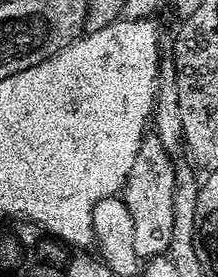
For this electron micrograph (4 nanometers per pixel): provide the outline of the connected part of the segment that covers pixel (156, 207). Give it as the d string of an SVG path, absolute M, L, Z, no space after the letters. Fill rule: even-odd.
M146 135L139 146L139 154L135 154L135 163L131 165L131 174L127 174L127 182L123 189L123 199L131 210L132 221L135 222L135 250L139 250L140 258L157 256L157 250L163 250L163 246L169 246L171 242L171 188L175 186L175 172L173 170L173 157L167 154L163 142L157 140L156 135Z

